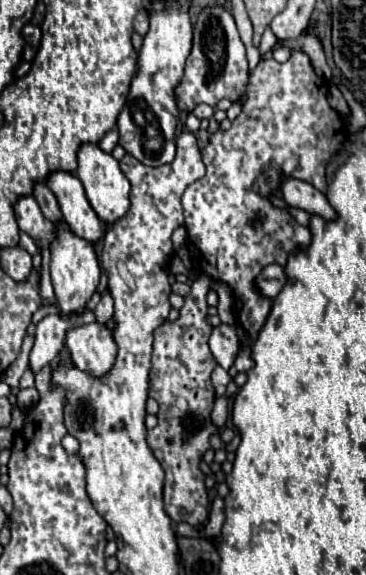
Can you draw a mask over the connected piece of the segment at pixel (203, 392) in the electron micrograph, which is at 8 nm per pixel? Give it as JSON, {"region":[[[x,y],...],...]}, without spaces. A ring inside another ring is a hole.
{"region":[[[200,276],[194,280],[190,294],[184,298],[180,318],[176,322],[164,322],[154,332],[154,352],[150,368],[150,392],[148,396],[158,402],[158,426],[146,430],[148,446],[154,458],[166,472],[164,480],[164,510],[174,522],[186,522],[190,526],[202,526],[208,520],[208,494],[204,486],[204,474],[200,460],[210,450],[210,436],[218,434],[210,414],[214,408],[212,370],[216,368],[214,356],[208,348],[212,326],[208,324],[206,294],[210,290],[210,278]]]}

